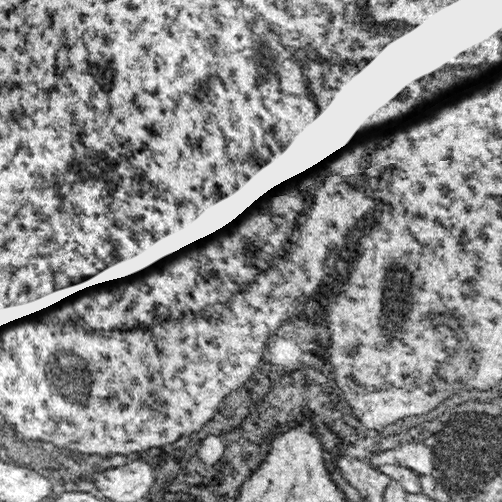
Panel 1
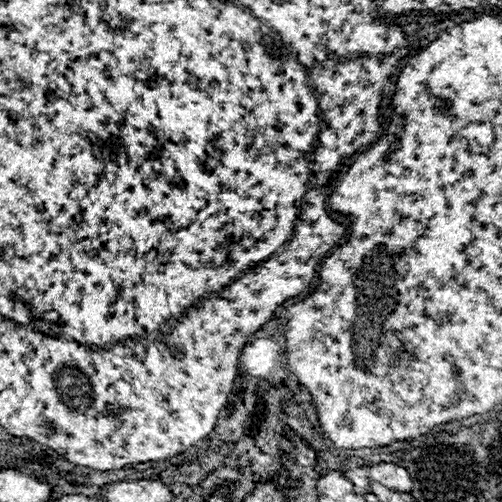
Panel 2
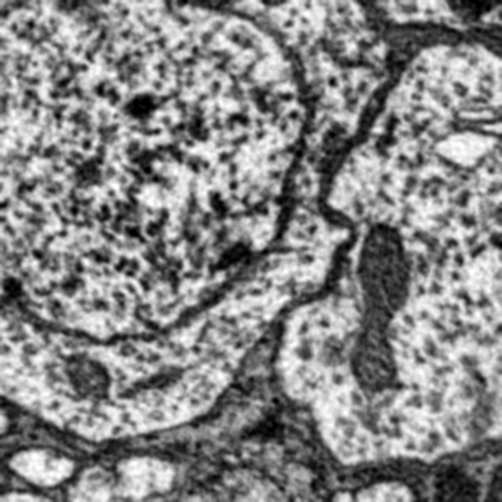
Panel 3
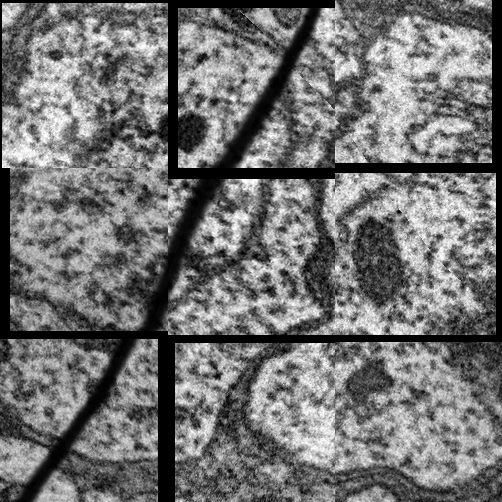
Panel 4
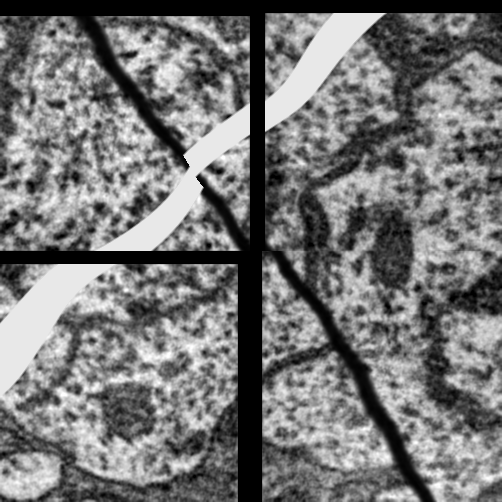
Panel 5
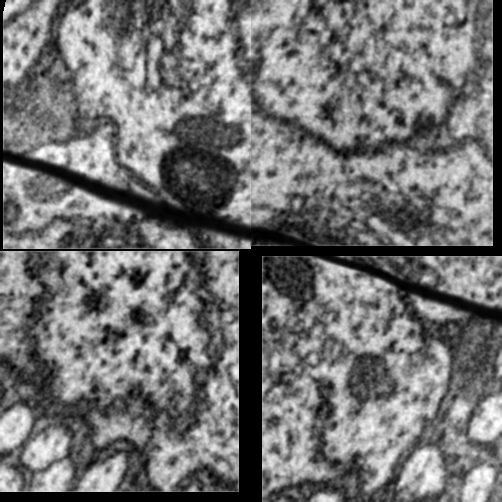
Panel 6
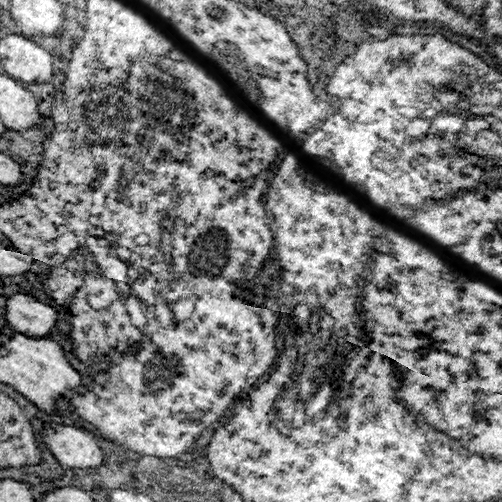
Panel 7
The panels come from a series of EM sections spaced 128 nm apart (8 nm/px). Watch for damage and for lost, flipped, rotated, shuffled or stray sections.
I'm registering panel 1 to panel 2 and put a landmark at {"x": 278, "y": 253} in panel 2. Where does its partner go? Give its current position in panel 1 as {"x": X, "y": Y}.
{"x": 291, "y": 239}

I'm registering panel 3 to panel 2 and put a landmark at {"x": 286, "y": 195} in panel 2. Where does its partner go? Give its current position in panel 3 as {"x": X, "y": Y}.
{"x": 284, "y": 188}

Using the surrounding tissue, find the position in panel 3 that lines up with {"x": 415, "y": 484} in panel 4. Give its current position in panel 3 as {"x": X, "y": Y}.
{"x": 422, "y": 482}

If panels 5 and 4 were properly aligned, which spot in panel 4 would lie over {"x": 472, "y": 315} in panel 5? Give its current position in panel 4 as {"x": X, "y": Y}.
{"x": 455, "y": 305}

